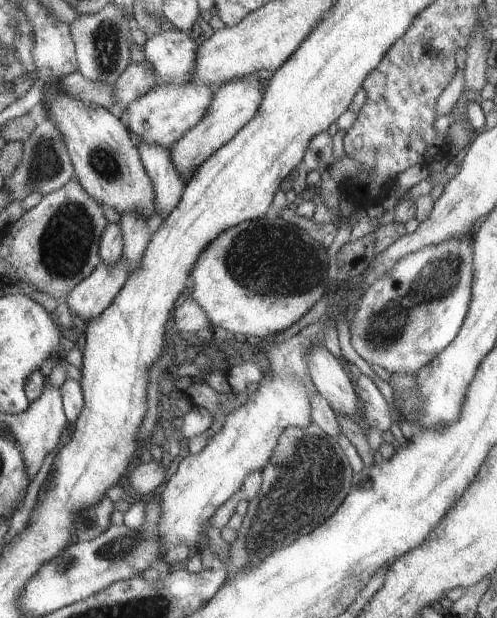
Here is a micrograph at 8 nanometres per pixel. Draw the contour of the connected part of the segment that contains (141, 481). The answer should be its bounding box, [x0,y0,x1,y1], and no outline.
[123,459,169,498]

